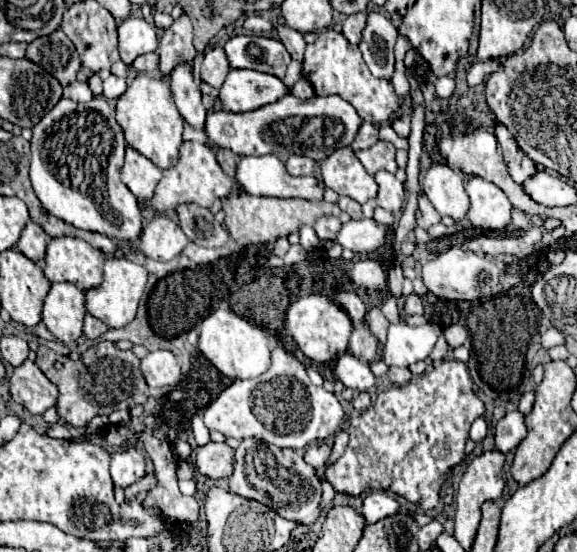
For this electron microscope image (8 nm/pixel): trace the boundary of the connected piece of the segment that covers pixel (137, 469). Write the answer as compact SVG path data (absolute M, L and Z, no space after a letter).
M128 448L124 452L112 454L112 480L118 488L128 488L130 484L144 478L144 456L138 448Z

